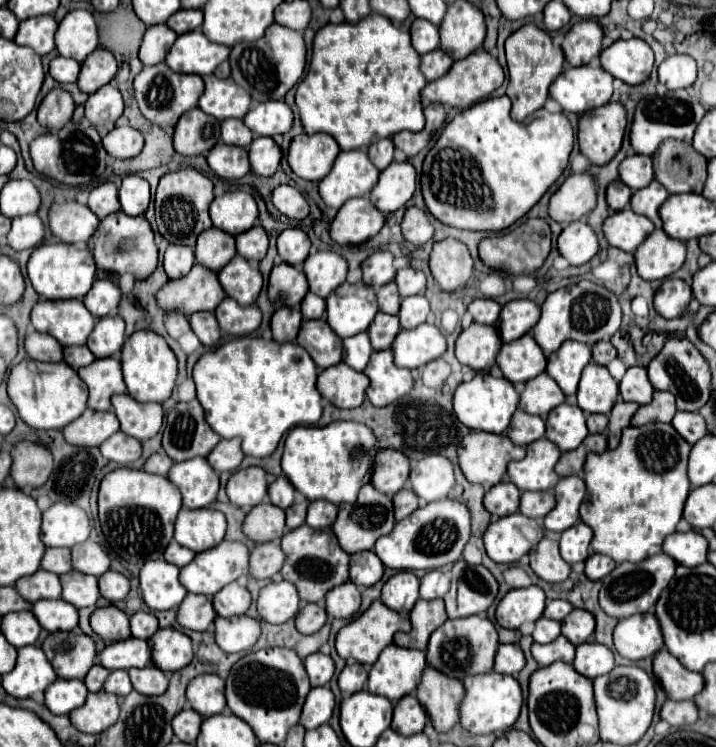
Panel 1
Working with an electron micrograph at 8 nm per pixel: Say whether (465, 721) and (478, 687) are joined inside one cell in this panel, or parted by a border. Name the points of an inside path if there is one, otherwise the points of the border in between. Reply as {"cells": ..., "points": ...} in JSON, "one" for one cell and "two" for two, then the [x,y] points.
{"cells":"one","points":[[481,704]]}

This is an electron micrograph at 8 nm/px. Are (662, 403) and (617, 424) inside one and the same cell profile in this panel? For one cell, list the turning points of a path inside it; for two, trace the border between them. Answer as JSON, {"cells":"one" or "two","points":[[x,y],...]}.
{"cells":"two","points":[[631,426],[632,417],[634,417],[634,413],[636,413],[636,411],[641,406]]}

